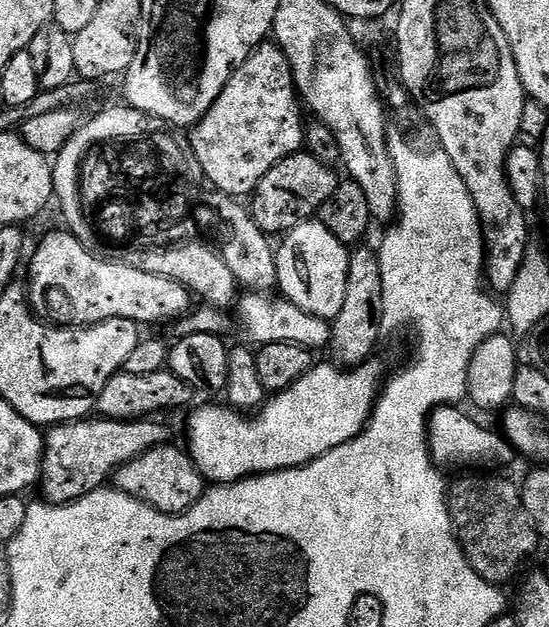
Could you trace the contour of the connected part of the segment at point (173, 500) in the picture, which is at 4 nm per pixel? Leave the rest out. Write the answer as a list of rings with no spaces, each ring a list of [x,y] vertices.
[[[169,443],[138,455],[138,459],[116,470],[115,488],[163,513],[173,515],[185,513],[187,509],[194,507],[194,503],[202,499],[206,482],[198,467],[192,462],[191,456],[181,446],[180,449],[175,443]]]

